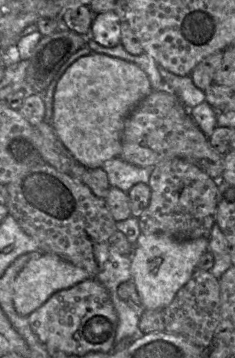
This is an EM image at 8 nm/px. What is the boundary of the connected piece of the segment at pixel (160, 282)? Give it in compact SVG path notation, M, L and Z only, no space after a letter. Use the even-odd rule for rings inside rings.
M165 233L143 234L137 238L131 258L131 274L143 309L163 310L174 299L178 290L185 285L197 268L201 256L208 250L209 238L179 240Z

